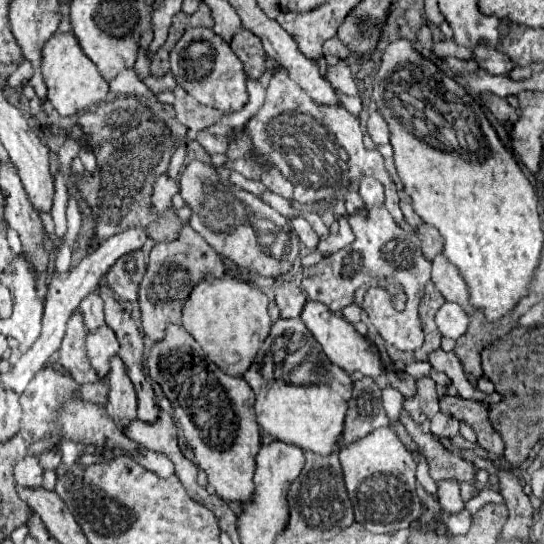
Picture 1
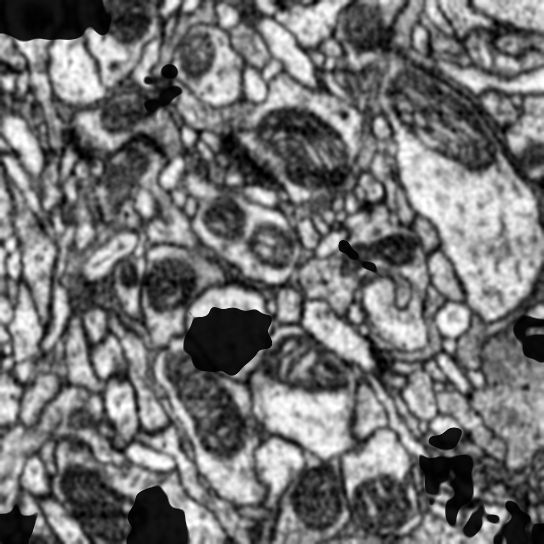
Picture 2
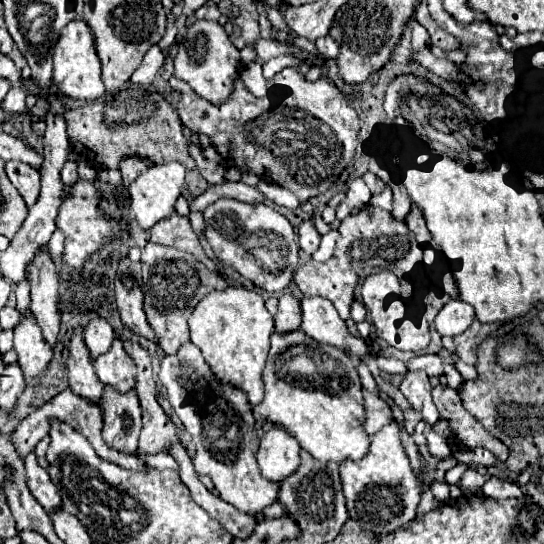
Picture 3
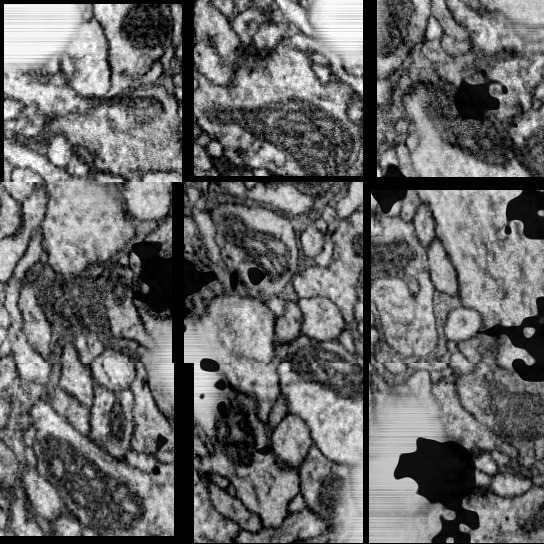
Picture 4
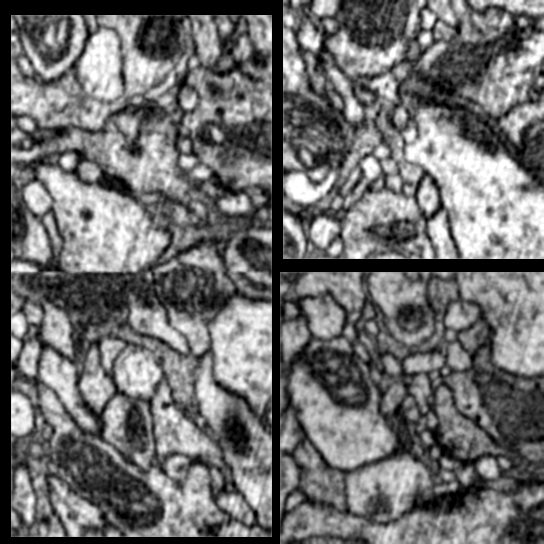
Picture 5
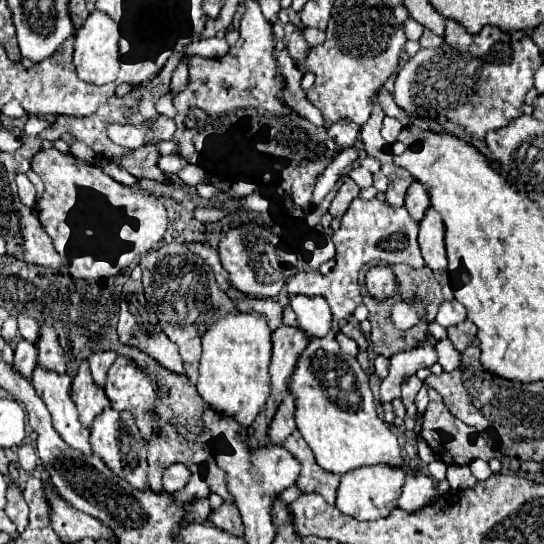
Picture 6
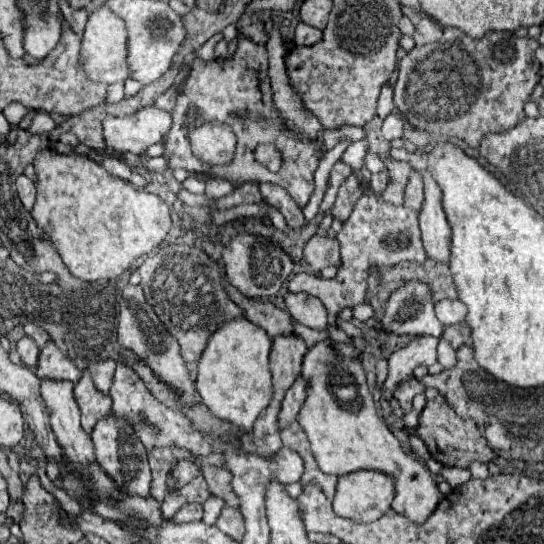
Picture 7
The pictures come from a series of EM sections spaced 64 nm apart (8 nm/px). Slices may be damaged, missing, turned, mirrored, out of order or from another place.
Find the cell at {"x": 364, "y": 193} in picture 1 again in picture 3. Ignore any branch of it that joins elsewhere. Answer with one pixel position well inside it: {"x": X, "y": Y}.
{"x": 375, "y": 184}

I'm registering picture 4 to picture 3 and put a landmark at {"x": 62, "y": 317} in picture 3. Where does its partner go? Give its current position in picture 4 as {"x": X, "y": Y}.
{"x": 52, "y": 317}

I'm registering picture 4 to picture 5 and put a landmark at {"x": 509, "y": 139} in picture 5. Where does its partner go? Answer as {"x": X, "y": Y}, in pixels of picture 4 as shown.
{"x": 513, "y": 147}

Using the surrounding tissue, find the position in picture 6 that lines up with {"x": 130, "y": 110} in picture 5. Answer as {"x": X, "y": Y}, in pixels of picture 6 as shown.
{"x": 119, "y": 96}

